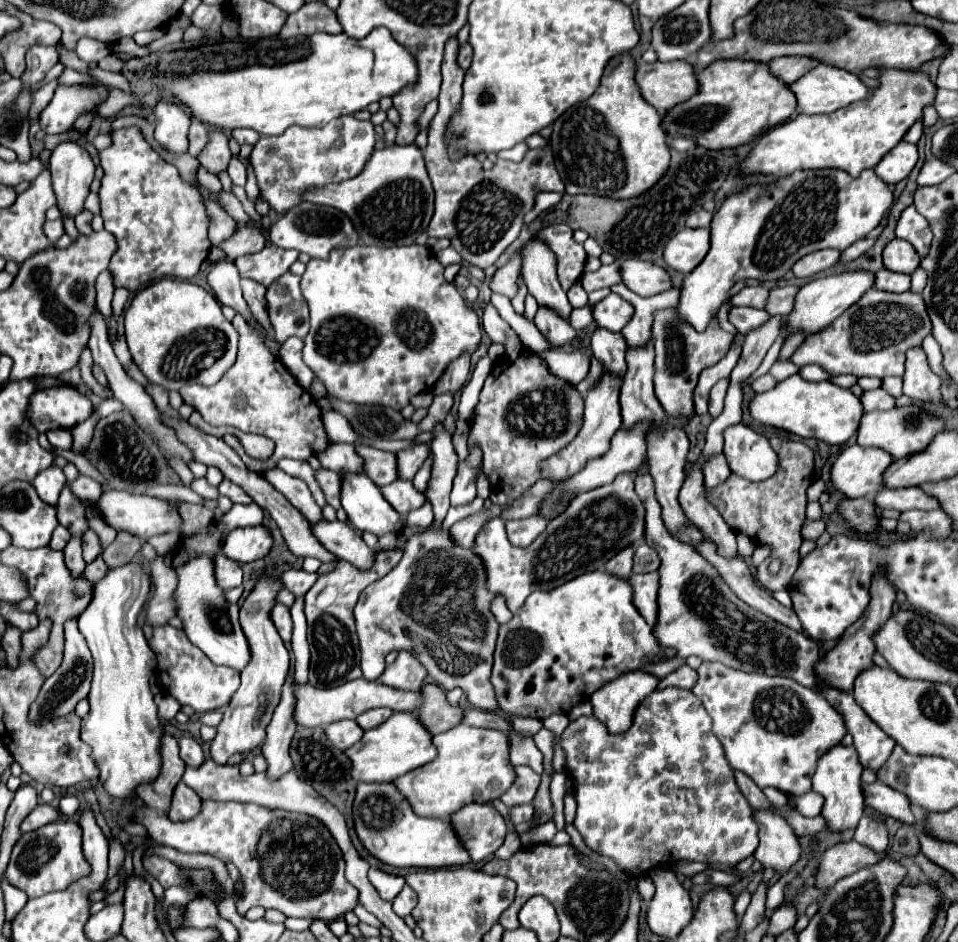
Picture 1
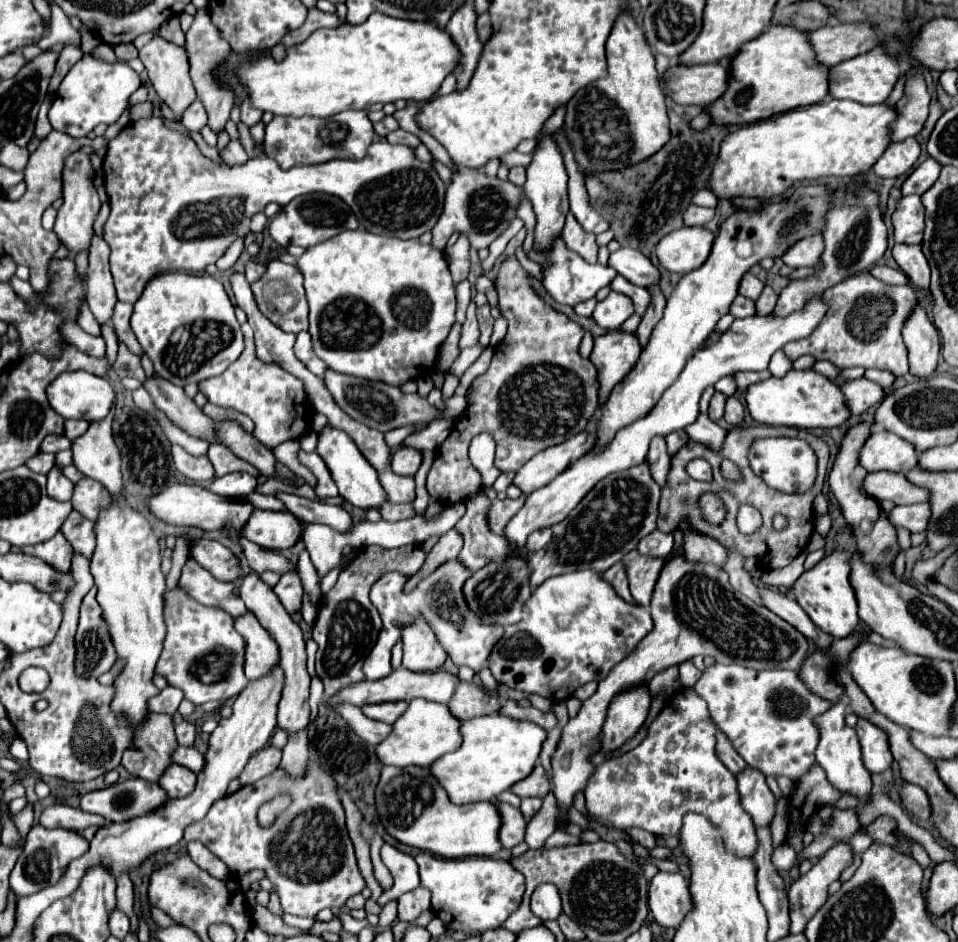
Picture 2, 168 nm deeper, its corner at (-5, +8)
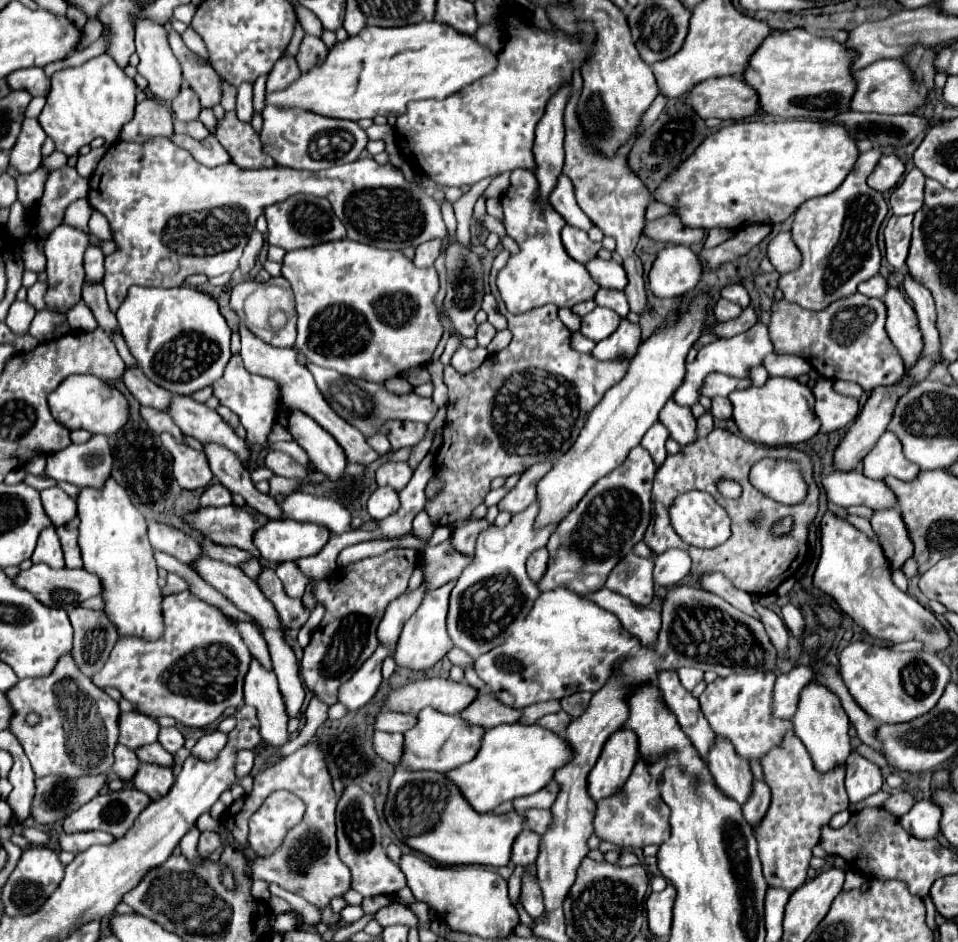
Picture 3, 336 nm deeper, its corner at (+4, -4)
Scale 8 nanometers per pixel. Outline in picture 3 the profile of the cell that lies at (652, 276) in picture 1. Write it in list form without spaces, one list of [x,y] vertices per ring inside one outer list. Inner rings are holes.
[[[595,256],[593,260],[589,260],[589,264],[585,264],[585,268],[601,288],[623,290],[627,286],[627,274],[615,260],[603,260]]]

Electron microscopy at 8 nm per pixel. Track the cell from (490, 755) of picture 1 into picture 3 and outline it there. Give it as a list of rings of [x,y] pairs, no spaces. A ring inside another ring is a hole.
[[[501,724],[485,732],[479,754],[471,762],[451,770],[449,778],[477,812],[493,812],[507,800],[529,796],[545,788],[545,784],[553,780],[555,770],[569,758],[573,758],[573,750],[563,736],[537,724]]]

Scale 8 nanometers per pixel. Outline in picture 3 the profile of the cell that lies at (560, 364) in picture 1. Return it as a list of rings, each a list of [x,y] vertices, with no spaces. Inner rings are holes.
[[[573,332],[571,336],[571,346],[577,350],[577,352],[591,352],[595,348],[595,342],[585,338],[581,332]]]

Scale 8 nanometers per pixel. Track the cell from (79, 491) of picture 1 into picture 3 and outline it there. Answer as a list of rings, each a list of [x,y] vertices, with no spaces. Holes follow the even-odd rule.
[[[27,474],[27,476],[23,478],[23,484],[29,484],[29,486],[33,486],[33,488],[37,488],[37,490],[41,492],[41,490],[45,490],[45,488],[55,486],[57,482],[55,482],[53,478],[49,478],[49,476],[33,476],[33,474]]]

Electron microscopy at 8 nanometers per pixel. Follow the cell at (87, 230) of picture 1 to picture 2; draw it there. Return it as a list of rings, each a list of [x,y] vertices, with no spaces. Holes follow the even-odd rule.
[[[94,234],[94,240],[90,244],[90,266],[86,274],[86,286],[88,286],[86,302],[100,326],[110,324],[114,314],[114,304],[118,302],[112,274],[108,268],[108,254],[110,248],[104,242],[104,238]]]

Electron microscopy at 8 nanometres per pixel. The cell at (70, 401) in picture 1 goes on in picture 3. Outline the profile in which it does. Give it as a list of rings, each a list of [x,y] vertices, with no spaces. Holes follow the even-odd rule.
[[[69,376],[65,378],[55,392],[49,396],[49,408],[53,418],[61,422],[69,430],[89,430],[91,434],[111,436],[113,432],[121,430],[123,424],[129,420],[129,402],[127,398],[109,382],[97,376]]]

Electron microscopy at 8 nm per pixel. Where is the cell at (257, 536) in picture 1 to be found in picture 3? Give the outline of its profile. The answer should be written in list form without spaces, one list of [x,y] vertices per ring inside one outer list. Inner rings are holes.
[[[271,520],[255,534],[255,546],[267,562],[299,560],[317,554],[331,538],[329,528],[313,522],[297,520]]]

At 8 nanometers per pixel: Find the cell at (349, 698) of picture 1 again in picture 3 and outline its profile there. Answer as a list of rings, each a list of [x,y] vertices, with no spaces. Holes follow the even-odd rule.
[[[423,678],[411,682],[387,696],[385,708],[393,712],[417,714],[421,708],[437,708],[445,714],[463,712],[475,698],[479,690],[467,682],[453,682],[449,678]]]

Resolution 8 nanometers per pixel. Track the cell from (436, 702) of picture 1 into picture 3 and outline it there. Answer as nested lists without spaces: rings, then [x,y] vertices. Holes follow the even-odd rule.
[[[481,692],[477,700],[465,708],[465,712],[461,712],[461,718],[465,718],[469,724],[477,724],[489,730],[505,722],[517,722],[521,718],[521,710],[501,704],[491,692]]]

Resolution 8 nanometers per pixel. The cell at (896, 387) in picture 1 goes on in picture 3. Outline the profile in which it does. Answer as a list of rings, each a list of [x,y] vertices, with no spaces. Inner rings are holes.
[[[835,380],[833,388],[835,388],[835,392],[841,392],[843,396],[853,396],[853,398],[861,398],[861,394],[863,394],[861,386],[849,384],[849,382],[843,382],[843,380]]]

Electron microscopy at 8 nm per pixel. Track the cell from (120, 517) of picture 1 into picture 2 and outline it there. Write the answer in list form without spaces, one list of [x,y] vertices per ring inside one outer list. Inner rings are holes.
[[[172,484],[170,488],[164,488],[158,496],[150,496],[150,500],[144,500],[144,504],[156,518],[160,518],[166,524],[190,526],[190,528],[200,528],[200,530],[230,528],[236,532],[246,524],[246,520],[250,518],[254,510],[254,506],[248,502],[234,500],[234,498],[228,500],[196,484]]]

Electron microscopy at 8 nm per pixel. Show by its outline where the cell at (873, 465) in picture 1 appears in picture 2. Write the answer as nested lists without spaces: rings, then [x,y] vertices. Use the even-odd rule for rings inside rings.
[[[874,430],[860,450],[860,466],[868,472],[886,470],[906,474],[916,462],[918,456],[914,446],[886,430]]]

